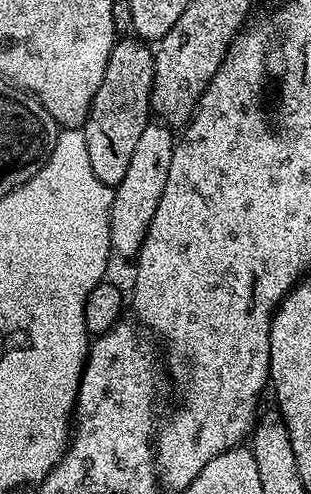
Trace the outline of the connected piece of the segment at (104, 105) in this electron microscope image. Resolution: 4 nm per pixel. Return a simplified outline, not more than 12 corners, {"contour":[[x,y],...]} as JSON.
{"contour":[[114,41],[83,123],[91,169],[114,188],[151,120],[154,51]]}

